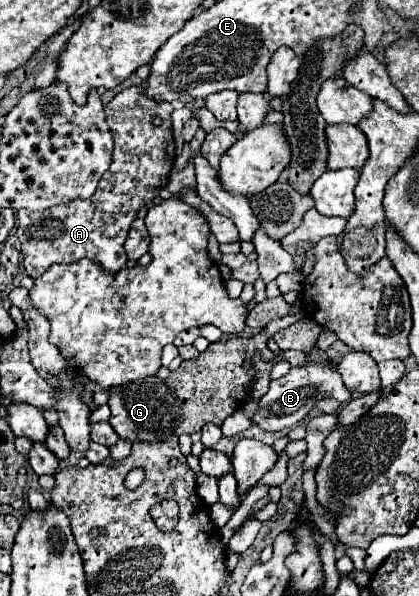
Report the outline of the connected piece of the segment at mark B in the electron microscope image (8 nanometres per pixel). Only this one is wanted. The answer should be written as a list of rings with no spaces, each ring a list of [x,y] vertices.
[[[326,361],[308,363],[306,367],[294,367],[294,369],[290,369],[290,373],[286,373],[284,377],[270,383],[268,393],[258,399],[258,411],[250,417],[250,421],[264,431],[272,431],[272,433],[282,431],[282,429],[292,427],[298,421],[302,421],[308,415],[308,411],[326,395],[338,399],[340,403],[350,401],[350,391],[342,383],[336,369],[332,369]]]

